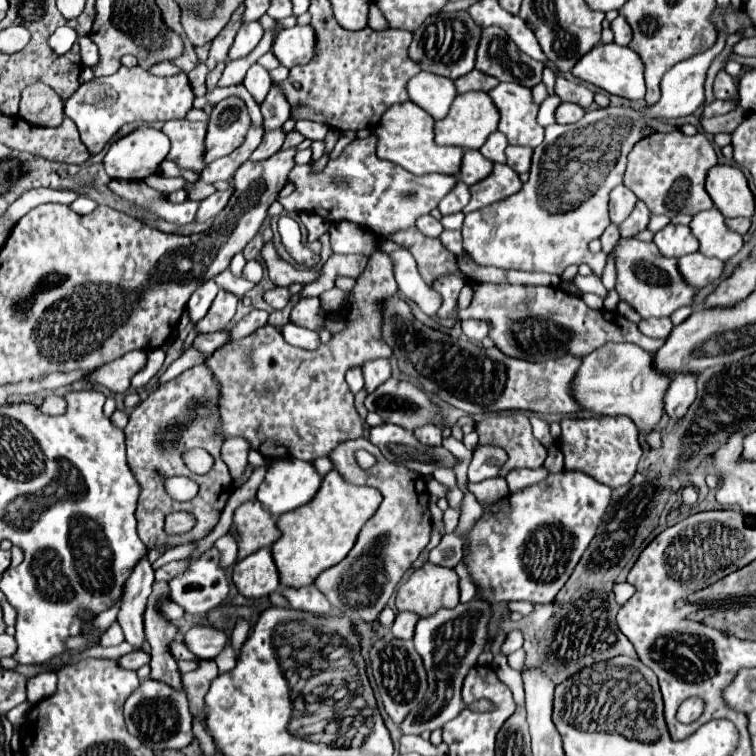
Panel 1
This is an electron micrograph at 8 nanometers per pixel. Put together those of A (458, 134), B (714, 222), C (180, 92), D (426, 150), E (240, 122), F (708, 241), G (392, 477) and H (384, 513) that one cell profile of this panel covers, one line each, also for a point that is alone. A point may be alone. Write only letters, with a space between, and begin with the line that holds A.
A
B F
C
D
E
G H

